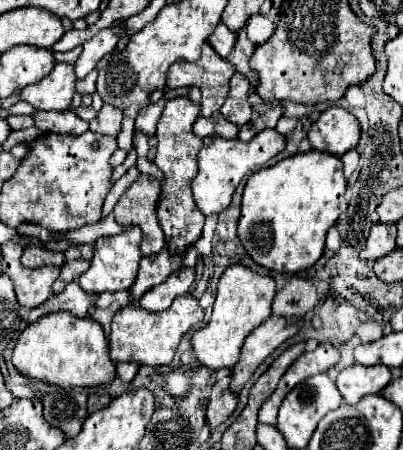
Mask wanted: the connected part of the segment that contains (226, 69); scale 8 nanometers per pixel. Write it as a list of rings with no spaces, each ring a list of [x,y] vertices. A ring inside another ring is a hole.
[[[208,43],[202,47],[202,57],[194,63],[182,61],[170,67],[166,87],[198,87],[202,91],[202,115],[208,117],[222,107],[228,95],[228,83],[236,69],[222,59]]]

